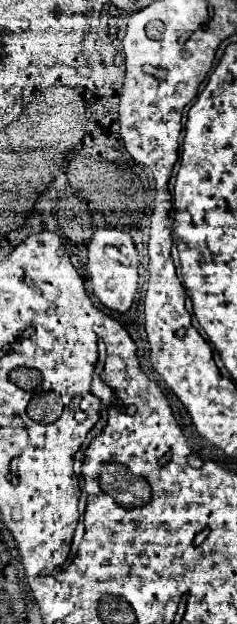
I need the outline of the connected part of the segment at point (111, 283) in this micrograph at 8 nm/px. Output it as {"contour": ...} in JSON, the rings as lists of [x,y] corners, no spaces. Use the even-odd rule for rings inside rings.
{"contour":[[[150,222],[149,224],[137,224],[137,226],[125,228],[125,230],[116,228],[99,229],[93,234],[87,245],[87,268],[89,268],[91,282],[93,282],[93,292],[109,310],[127,312],[131,308],[133,300],[135,300],[135,292],[138,291],[138,268],[141,264],[136,246],[145,243],[148,247],[149,225]]]}

